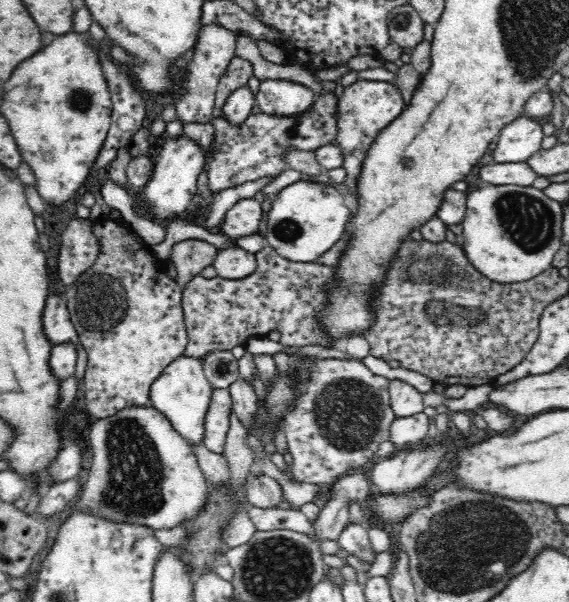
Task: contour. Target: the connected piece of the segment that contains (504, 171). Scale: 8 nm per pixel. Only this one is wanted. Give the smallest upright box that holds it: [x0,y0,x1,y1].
[479,162,539,187]

